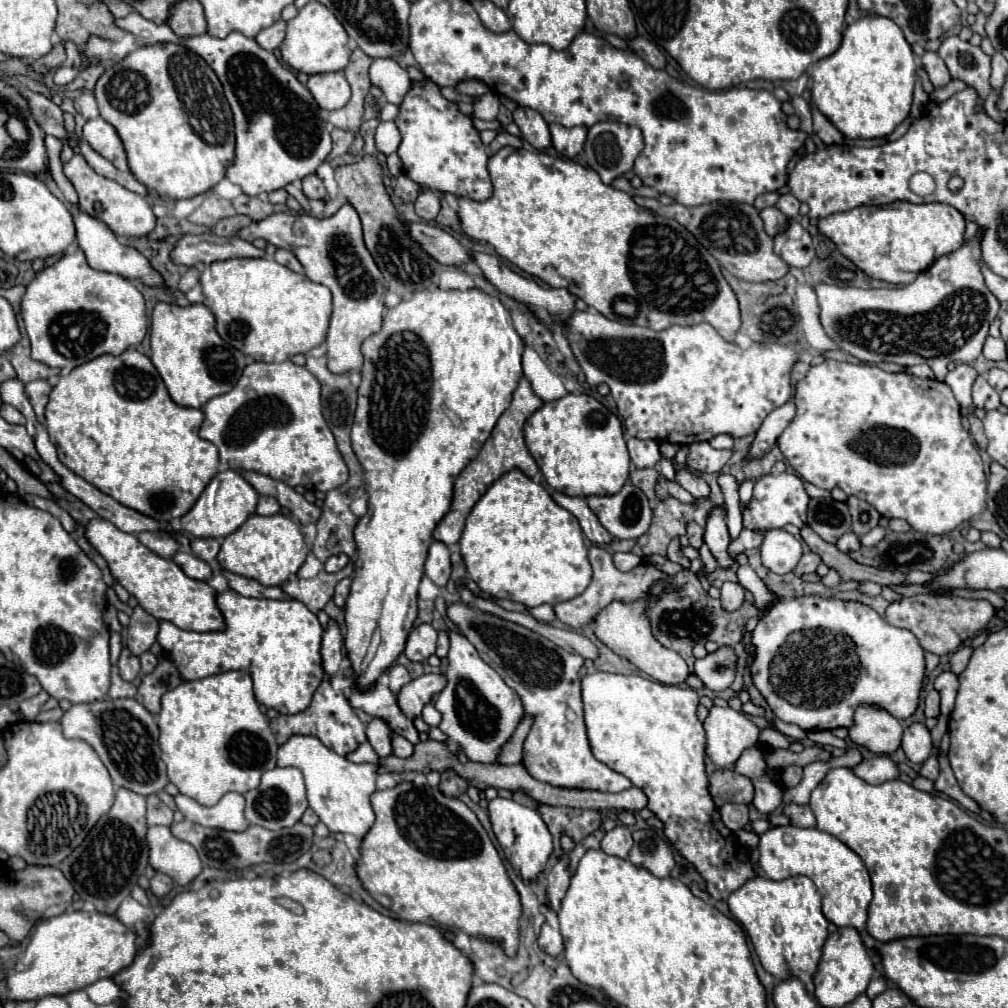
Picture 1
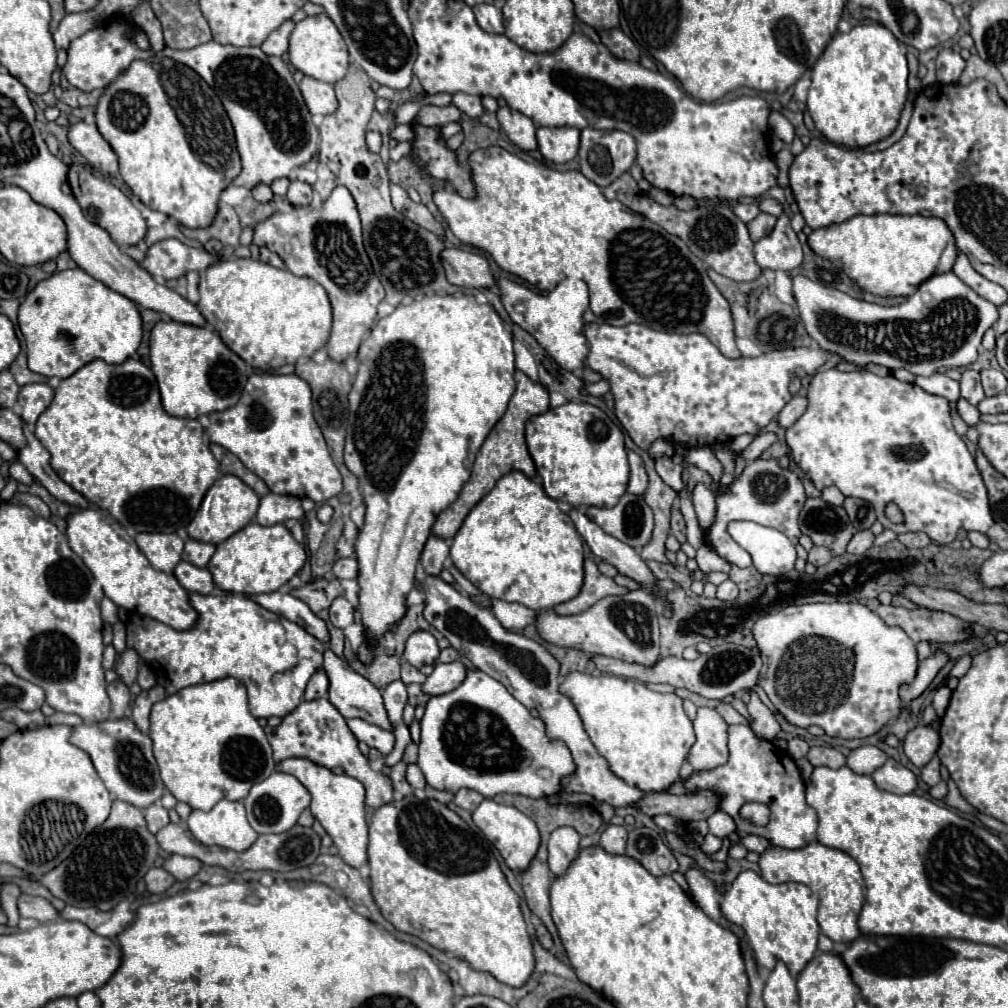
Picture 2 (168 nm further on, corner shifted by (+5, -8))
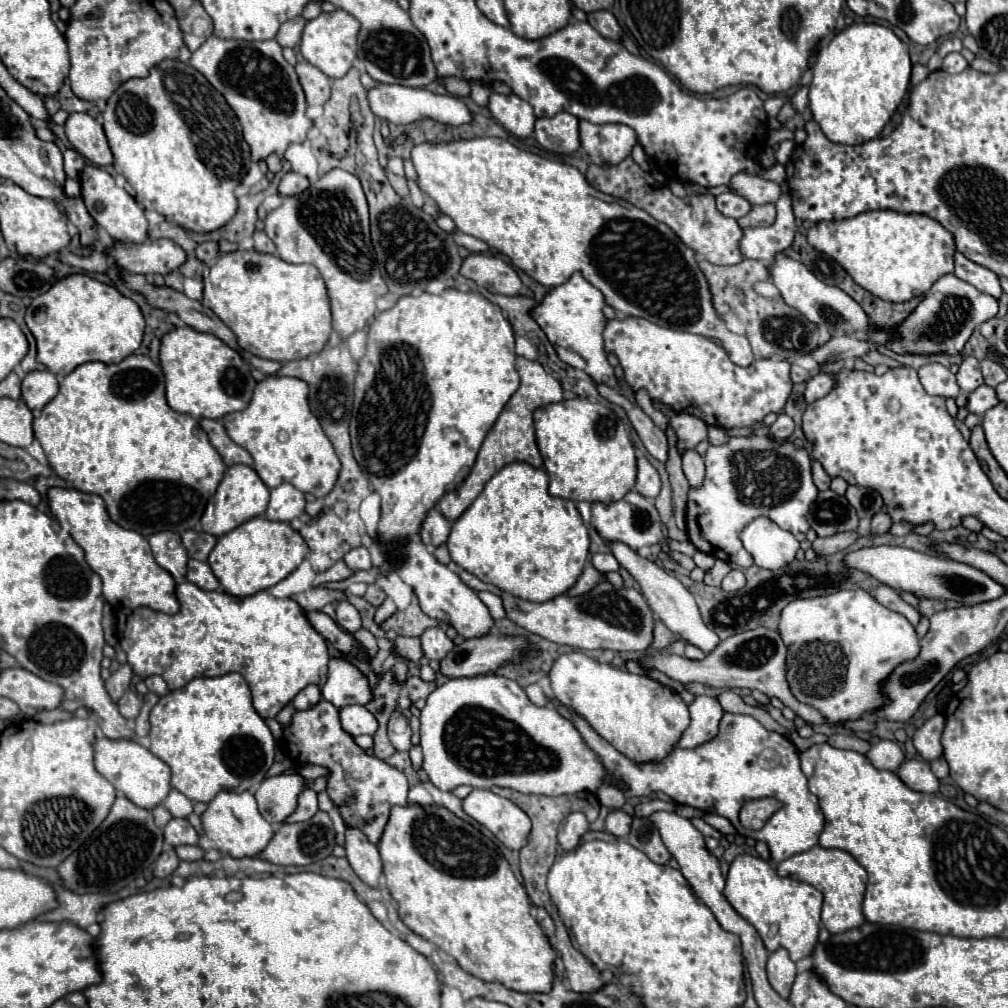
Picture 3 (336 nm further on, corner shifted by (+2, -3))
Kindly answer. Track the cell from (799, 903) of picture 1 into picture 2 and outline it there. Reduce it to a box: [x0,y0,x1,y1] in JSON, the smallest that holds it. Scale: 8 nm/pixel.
[721,870,817,978]

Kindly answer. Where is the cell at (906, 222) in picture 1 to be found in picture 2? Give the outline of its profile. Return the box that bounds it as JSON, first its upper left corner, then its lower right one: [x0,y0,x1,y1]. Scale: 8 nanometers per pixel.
[807,214,957,296]

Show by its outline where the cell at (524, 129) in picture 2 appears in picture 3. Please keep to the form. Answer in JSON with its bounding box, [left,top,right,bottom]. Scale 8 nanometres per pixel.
[488,93,536,139]

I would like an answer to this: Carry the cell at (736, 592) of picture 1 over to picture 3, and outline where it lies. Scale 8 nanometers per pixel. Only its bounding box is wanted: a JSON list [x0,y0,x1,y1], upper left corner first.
[722,569,746,591]

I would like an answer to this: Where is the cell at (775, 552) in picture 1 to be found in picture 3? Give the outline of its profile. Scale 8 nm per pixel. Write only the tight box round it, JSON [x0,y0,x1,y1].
[740,517,798,569]

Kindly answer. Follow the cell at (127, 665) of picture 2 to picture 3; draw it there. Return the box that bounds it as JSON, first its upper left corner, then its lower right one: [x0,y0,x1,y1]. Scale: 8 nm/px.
[106,663,132,703]

